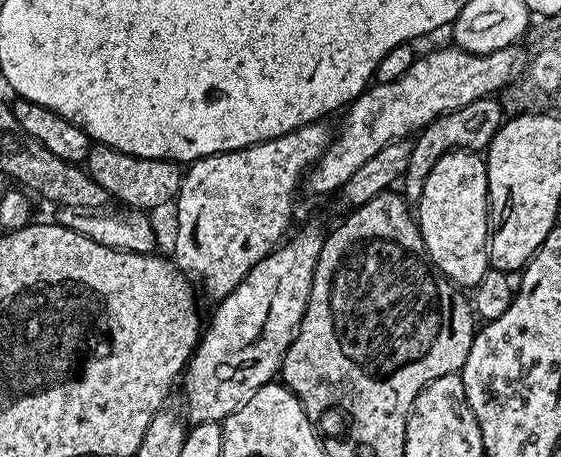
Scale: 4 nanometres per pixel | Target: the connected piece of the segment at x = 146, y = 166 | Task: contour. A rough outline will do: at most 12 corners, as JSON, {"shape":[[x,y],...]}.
{"shape":[[93,144],[86,171],[132,211],[175,202],[182,169]]}

